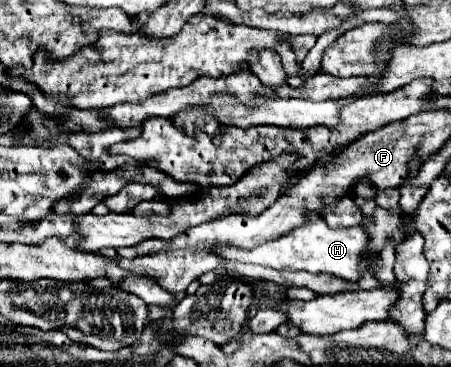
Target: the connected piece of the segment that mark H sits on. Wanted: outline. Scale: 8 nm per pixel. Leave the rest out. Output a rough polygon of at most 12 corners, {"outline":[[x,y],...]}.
{"outline":[[309,223],[241,249],[227,261],[357,281],[369,243],[363,227]]}

